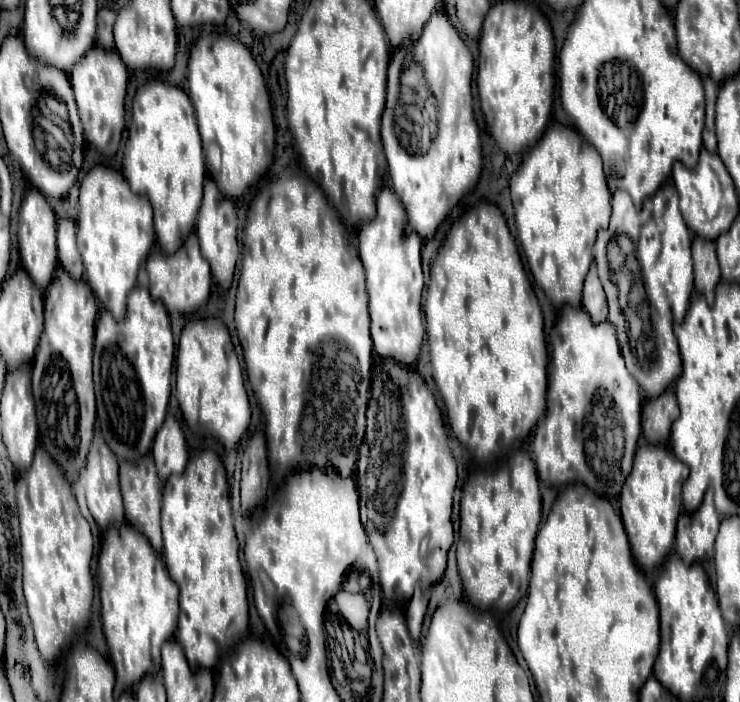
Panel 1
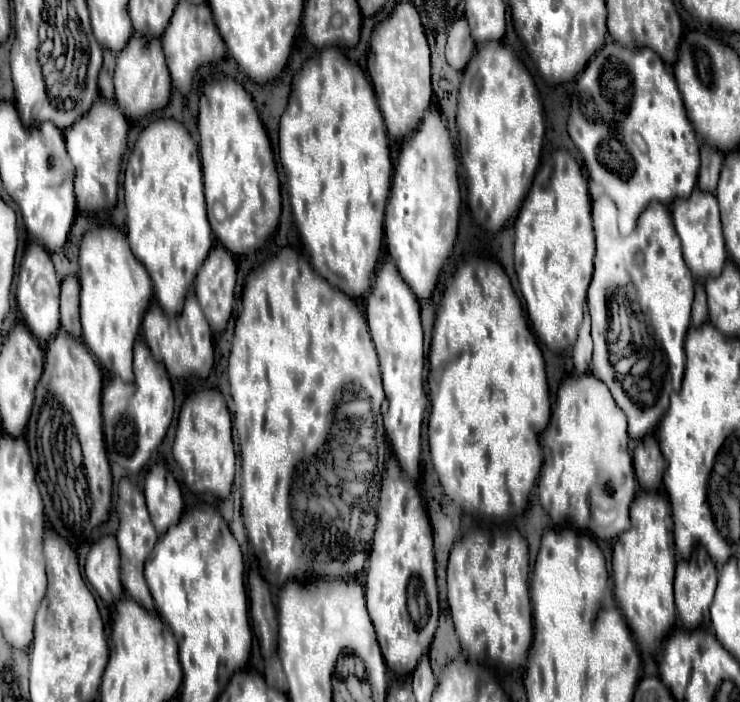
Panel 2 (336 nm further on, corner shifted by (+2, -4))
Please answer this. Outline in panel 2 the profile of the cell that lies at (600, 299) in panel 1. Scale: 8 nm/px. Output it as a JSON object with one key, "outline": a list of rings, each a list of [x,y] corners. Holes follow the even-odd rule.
{"outline":[[[585,312],[585,320],[579,328],[579,338],[573,346],[573,362],[579,374],[585,374],[591,364],[591,352],[593,352],[593,342],[591,342],[591,316]]]}

